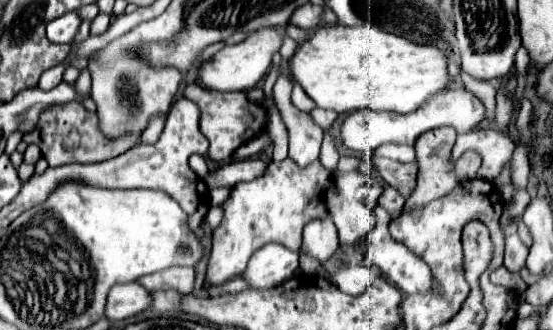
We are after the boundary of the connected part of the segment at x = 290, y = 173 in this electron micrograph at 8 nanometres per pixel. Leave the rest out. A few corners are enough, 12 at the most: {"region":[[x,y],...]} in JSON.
{"region":[[271,161],[239,183],[213,231],[209,283],[245,271],[275,241],[297,251],[329,219],[335,173]]}

